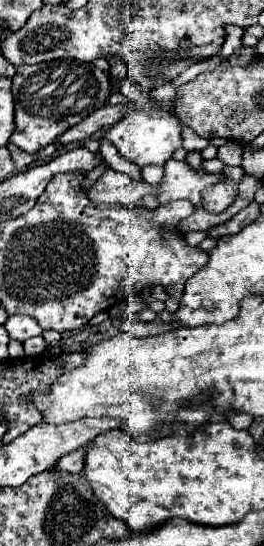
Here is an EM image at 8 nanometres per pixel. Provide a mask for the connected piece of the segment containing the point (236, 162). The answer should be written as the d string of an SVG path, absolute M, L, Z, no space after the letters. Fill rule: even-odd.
M229 140L225 146L219 148L217 158L227 164L227 166L241 166L241 152L239 152L239 142Z

